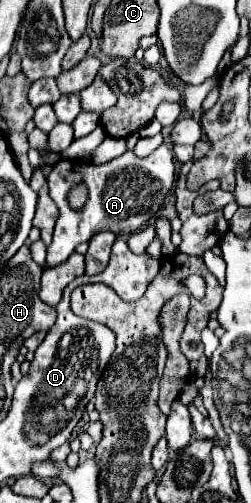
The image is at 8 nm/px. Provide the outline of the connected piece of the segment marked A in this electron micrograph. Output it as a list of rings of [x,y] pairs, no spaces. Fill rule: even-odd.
[[[161,144],[147,158],[137,158],[133,152],[125,152],[123,156],[113,158],[105,164],[91,164],[85,160],[59,160],[47,174],[47,182],[51,198],[59,210],[63,210],[55,226],[53,242],[47,248],[47,266],[57,266],[65,262],[81,242],[89,242],[97,232],[111,230],[113,234],[133,234],[141,230],[155,216],[165,194],[175,182],[173,152],[167,144]],[[81,182],[89,190],[89,200],[85,202],[83,210],[73,210],[69,206],[69,192]]]

